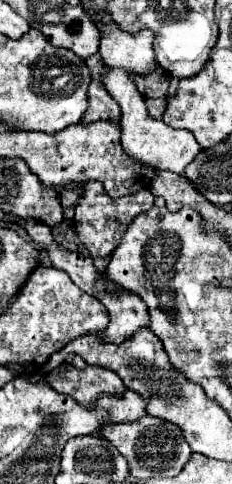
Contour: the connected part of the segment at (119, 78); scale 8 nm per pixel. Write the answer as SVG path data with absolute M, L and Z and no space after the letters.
M109 69L109 73L103 79L103 85L107 87L109 95L121 105L121 145L129 157L133 157L139 163L145 163L153 169L167 169L173 173L183 173L183 169L195 159L195 155L201 151L195 137L185 129L173 129L163 121L157 121L149 117L145 99L137 91L133 79L127 75L125 69Z

